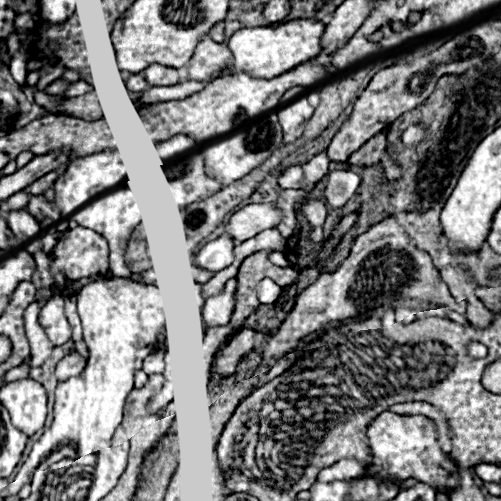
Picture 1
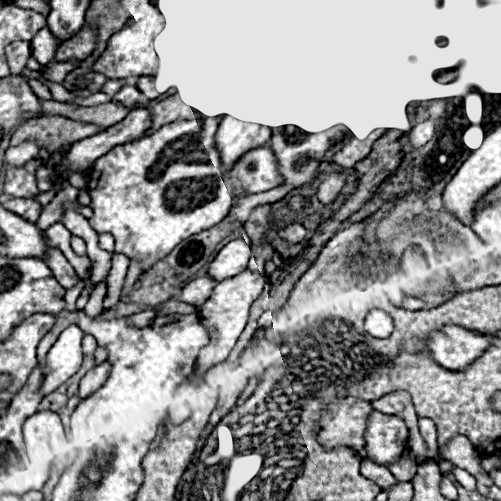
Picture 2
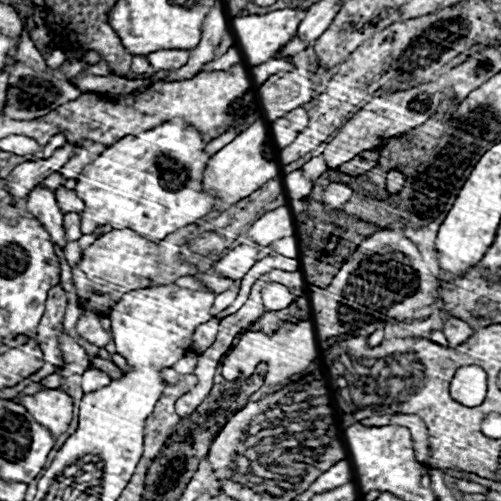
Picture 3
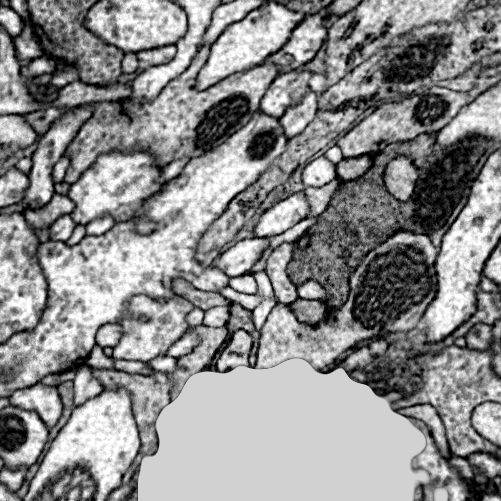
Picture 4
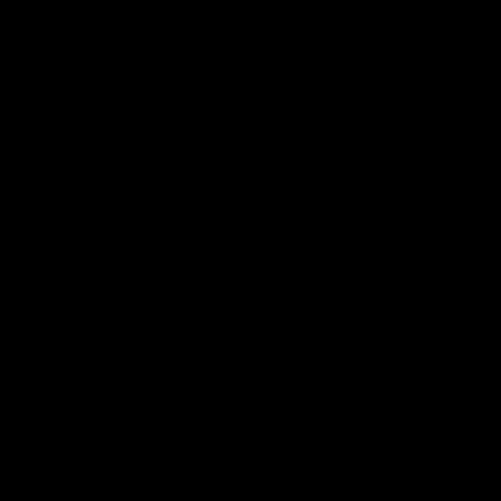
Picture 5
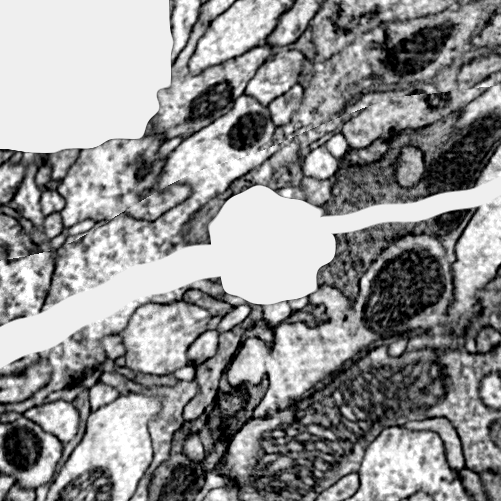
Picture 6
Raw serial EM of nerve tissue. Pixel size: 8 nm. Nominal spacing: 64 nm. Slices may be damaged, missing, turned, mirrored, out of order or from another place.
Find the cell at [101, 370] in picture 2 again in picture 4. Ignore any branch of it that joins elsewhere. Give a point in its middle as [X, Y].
[87, 387]

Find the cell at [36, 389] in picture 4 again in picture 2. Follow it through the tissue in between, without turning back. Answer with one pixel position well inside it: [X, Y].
[45, 435]

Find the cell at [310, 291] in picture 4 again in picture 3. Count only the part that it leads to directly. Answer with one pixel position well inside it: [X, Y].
[387, 280]

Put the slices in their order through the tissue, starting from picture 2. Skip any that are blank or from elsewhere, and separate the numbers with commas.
2, 1, 3, 6, 4

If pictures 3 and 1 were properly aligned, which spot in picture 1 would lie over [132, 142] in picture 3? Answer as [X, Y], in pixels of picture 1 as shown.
[100, 162]

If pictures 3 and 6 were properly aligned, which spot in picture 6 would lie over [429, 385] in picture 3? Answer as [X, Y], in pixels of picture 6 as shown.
[455, 391]

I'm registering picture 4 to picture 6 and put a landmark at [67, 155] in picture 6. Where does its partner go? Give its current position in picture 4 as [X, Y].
[80, 159]

